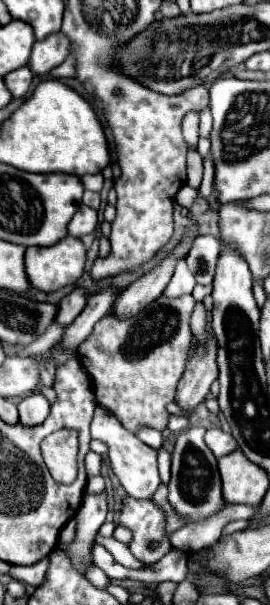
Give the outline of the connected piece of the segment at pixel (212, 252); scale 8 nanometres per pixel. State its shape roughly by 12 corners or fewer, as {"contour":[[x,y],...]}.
{"contour":[[196,237],[186,263],[200,285],[212,285],[220,241]]}

